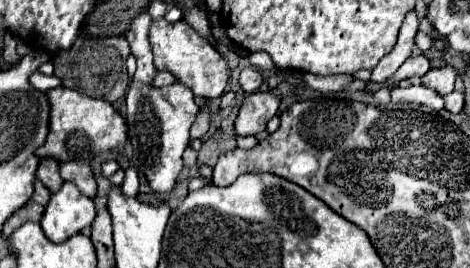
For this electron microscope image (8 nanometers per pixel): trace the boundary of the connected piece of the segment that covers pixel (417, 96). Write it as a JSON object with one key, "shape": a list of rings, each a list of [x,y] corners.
{"shape":[[[424,84],[408,86],[408,88],[394,86],[394,88],[392,88],[392,102],[394,102],[394,104],[418,102],[418,104],[430,106],[430,108],[434,108],[434,110],[442,110],[442,108],[444,108],[444,98],[442,98],[440,94],[436,94],[434,90],[426,88]]]}

